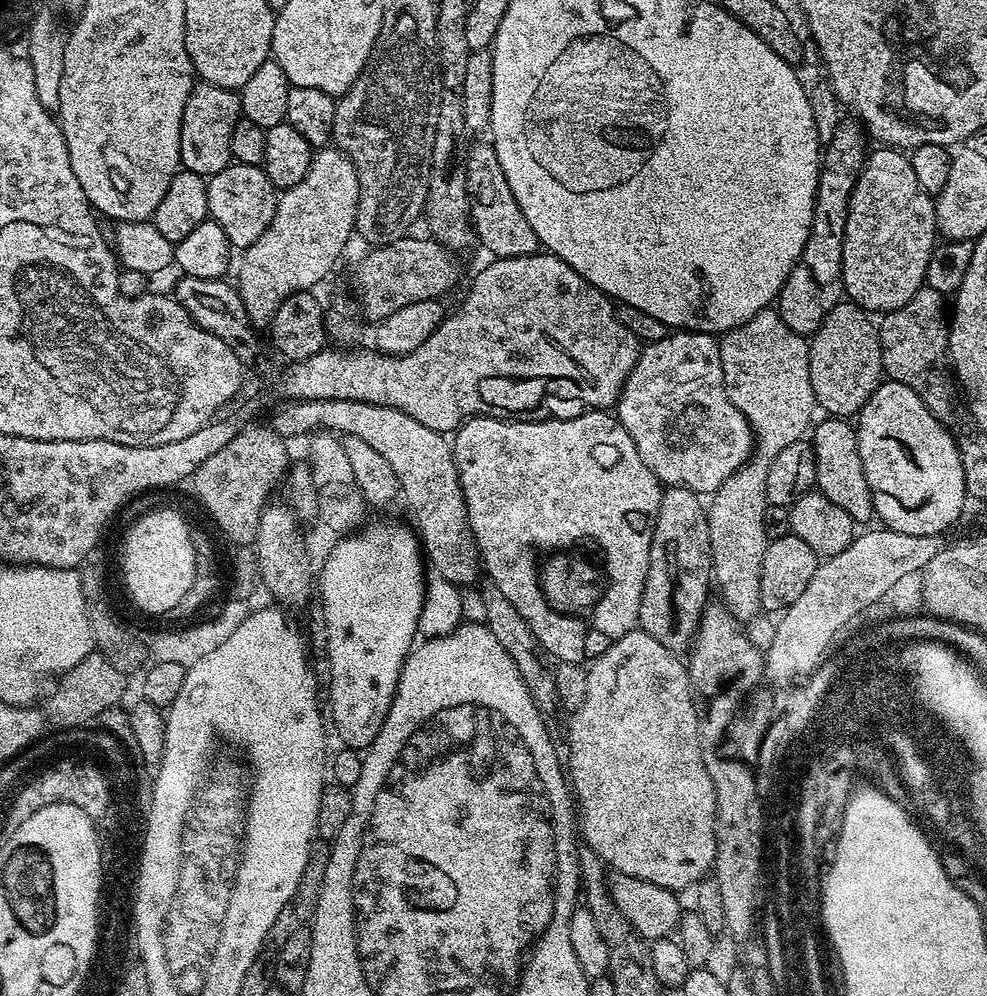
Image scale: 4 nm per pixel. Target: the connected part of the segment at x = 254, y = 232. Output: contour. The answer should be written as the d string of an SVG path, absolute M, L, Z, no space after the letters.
M233 162L218 174L207 177L207 181L209 217L222 226L233 249L243 250L258 242L258 238L262 238L262 230L266 230L274 218L278 199L278 190L270 182L263 167Z

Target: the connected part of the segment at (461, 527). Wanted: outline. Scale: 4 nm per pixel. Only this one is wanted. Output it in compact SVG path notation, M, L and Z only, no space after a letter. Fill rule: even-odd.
M297 400L295 402L281 403L281 408L272 412L270 427L277 434L285 438L302 436L323 430L341 437L353 436L362 438L373 450L378 450L386 462L394 470L394 478L398 478L402 500L408 503L412 511L414 531L422 545L423 555L427 563L438 570L443 577L457 586L472 586L475 580L482 576L482 561L480 559L480 547L476 545L476 539L470 526L470 518L466 510L466 498L462 494L462 482L458 478L458 466L454 462L454 454L449 437L442 432L430 430L430 426L422 426L410 414L406 414L397 408L390 406L378 406L370 402L358 402L357 400Z

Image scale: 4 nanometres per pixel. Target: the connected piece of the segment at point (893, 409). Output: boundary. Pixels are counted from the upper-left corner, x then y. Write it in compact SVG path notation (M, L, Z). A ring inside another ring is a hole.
M888 380L881 383L874 395L865 402L854 427L862 470L866 470L866 482L870 482L874 498L875 515L881 516L884 519L881 521L887 527L902 534L939 536L946 533L947 528L959 518L966 501L962 458L952 435L938 422L938 418L934 418L934 414L930 414L930 410L926 410L922 398L918 398L910 386Z

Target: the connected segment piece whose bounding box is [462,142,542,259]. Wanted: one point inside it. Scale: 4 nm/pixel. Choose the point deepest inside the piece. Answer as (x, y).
(500, 227)

